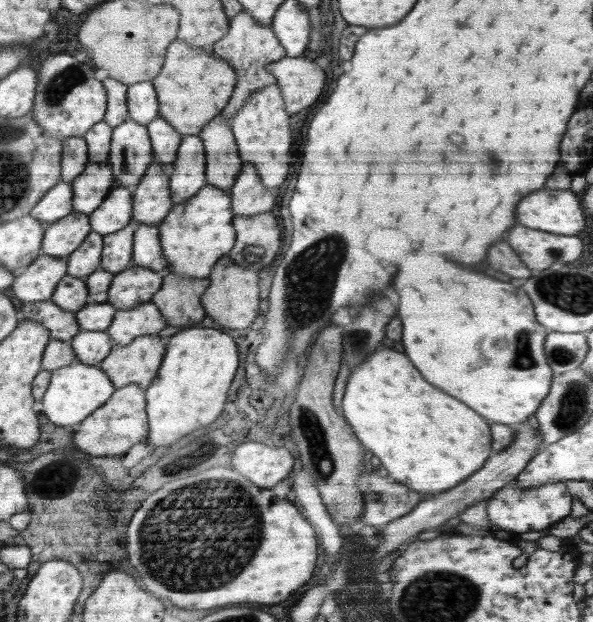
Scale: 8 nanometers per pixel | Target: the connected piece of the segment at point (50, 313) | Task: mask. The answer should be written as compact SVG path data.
M50 300L24 303L21 315L25 320L41 322L49 328L52 338L71 340L81 329L77 323L75 312L63 310Z

